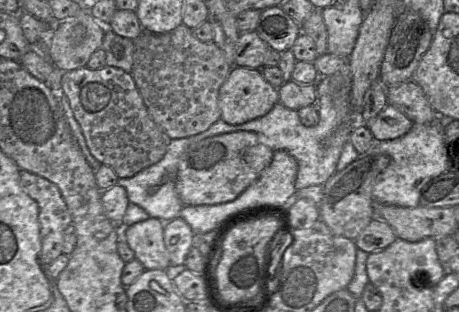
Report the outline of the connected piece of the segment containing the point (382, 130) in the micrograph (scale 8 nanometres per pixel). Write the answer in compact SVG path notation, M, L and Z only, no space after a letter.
M387 104L366 126L371 131L375 140L393 140L408 133L413 122L401 111Z

